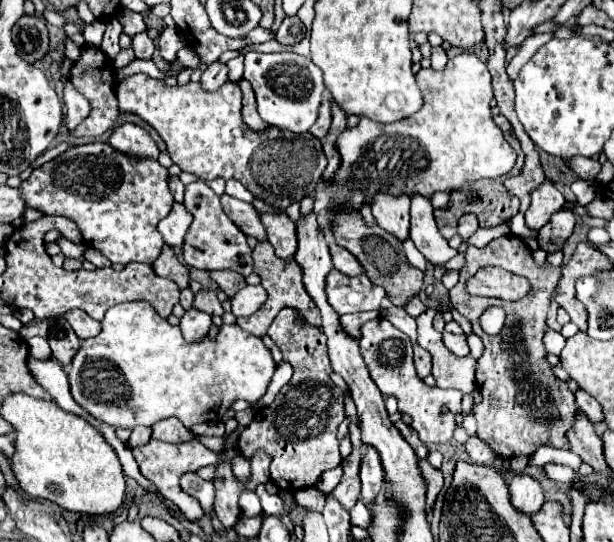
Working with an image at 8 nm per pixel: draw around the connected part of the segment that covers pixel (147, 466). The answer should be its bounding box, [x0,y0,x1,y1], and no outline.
[132,430,240,522]

